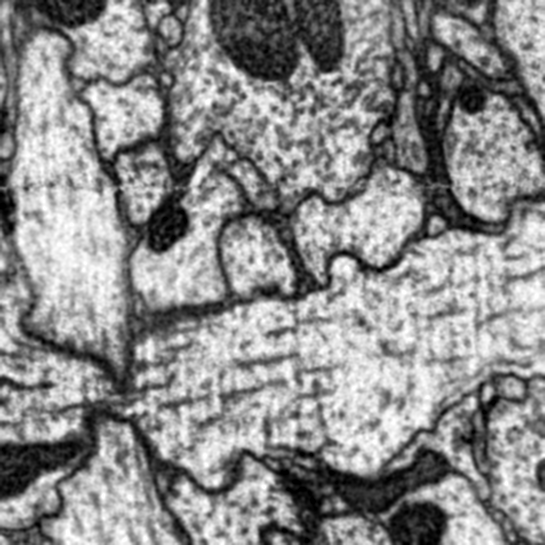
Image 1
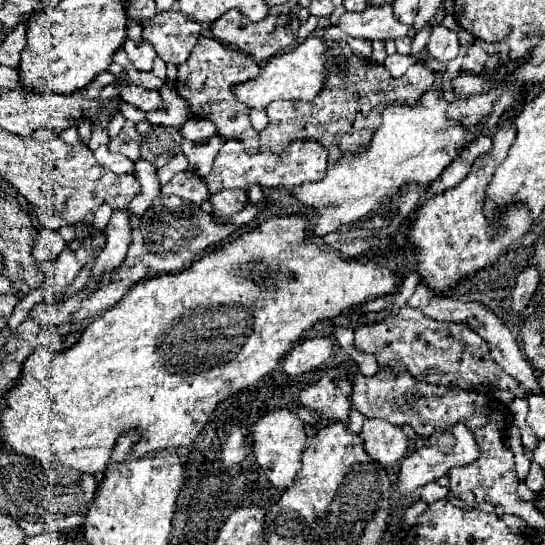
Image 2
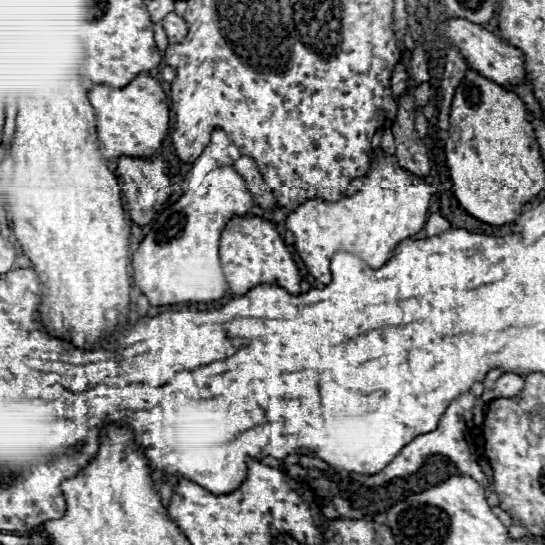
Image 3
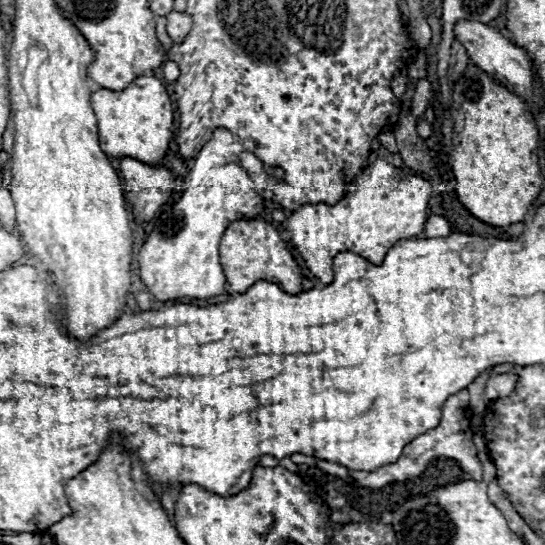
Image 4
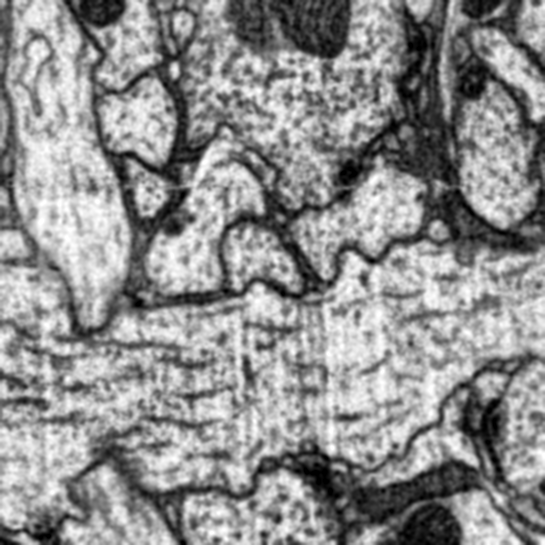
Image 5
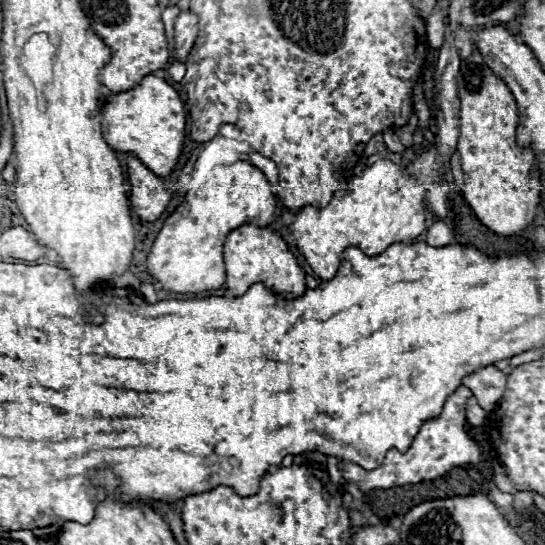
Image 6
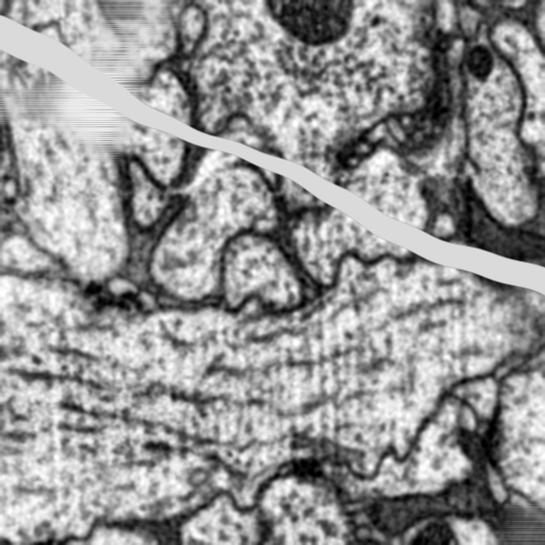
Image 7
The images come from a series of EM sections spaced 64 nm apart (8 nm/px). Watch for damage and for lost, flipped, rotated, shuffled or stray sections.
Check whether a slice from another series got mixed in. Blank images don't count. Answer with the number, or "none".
2

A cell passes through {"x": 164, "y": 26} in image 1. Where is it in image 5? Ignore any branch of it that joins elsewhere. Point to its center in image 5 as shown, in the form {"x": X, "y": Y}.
{"x": 183, "y": 23}

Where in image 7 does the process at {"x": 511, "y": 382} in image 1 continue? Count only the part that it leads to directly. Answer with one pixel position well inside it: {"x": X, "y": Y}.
{"x": 482, "y": 393}

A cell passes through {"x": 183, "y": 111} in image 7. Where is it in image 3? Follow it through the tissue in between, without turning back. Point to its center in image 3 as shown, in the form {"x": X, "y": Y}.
{"x": 133, "y": 122}

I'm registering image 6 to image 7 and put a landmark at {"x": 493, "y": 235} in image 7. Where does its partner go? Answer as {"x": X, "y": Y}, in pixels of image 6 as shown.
{"x": 488, "y": 246}

